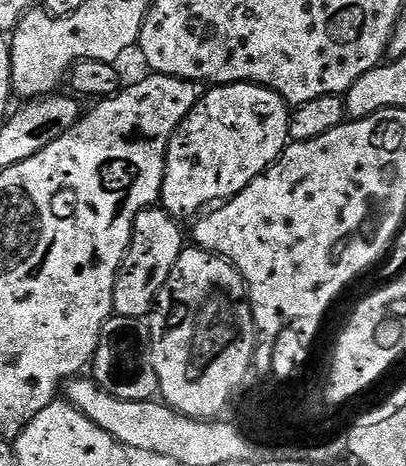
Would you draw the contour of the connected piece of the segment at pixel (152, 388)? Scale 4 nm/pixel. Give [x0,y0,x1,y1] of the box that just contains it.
[90,314,160,401]

